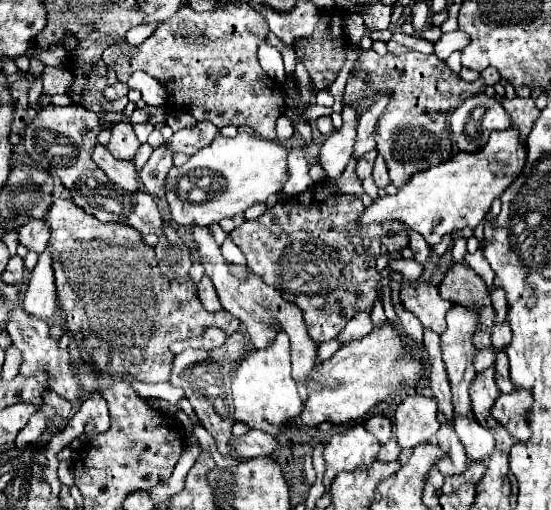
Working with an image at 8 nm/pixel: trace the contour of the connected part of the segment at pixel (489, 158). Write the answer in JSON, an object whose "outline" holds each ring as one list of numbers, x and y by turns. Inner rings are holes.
{"outline":[[514,127,506,131,492,131,490,141,482,151,478,151,476,155,458,153,440,165,410,175,406,185,400,187,396,195,374,199,374,203,360,215,358,223,370,225,400,221,412,231,418,231,428,245,436,245,444,235,452,235,452,231,456,229,474,229,490,211,492,201,500,197,502,191,522,171,524,161,526,147,518,141,518,131]]}

